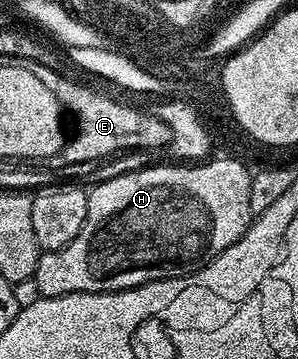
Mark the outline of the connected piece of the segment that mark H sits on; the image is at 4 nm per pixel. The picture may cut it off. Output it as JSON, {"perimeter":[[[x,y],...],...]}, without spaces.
{"perimeter":[[[226,157],[220,158],[219,161],[214,160],[210,159],[205,163],[154,165],[151,169],[138,169],[135,173],[122,173],[119,177],[110,177],[107,181],[100,182],[94,190],[91,188],[86,195],[88,211],[80,235],[76,235],[76,239],[72,239],[72,243],[68,243],[64,248],[45,250],[38,258],[32,279],[36,283],[39,294],[43,297],[59,297],[69,293],[118,293],[122,289],[134,289],[138,285],[160,279],[172,279],[173,277],[186,279],[204,268],[209,261],[220,256],[225,249],[232,247],[232,243],[236,243],[244,235],[244,231],[252,220],[251,203],[248,201],[252,177],[238,161],[229,161]]]}

